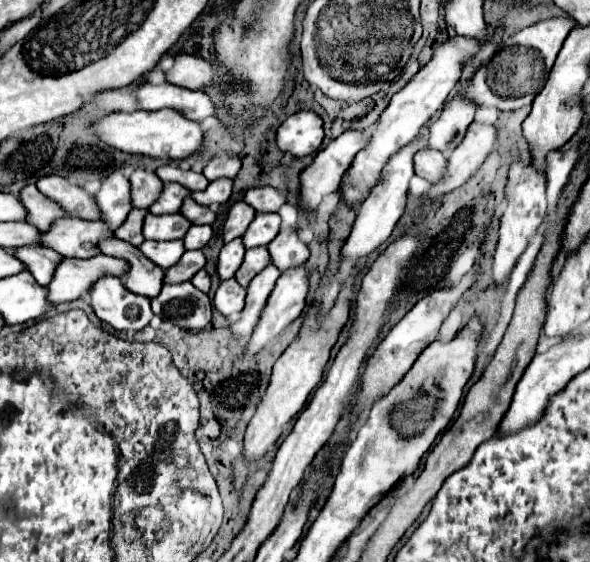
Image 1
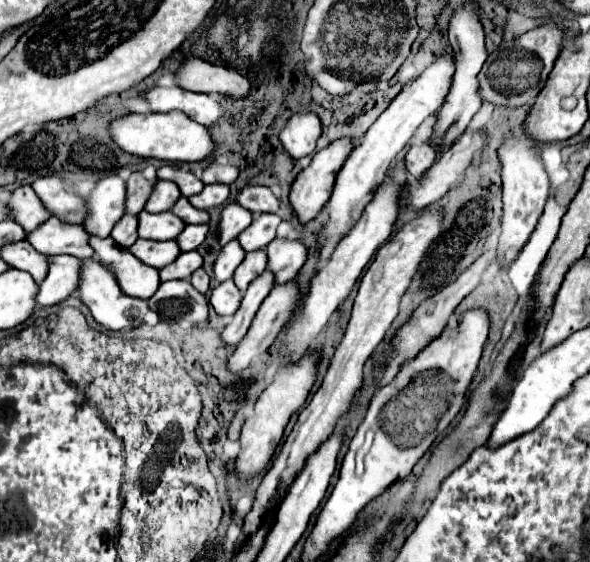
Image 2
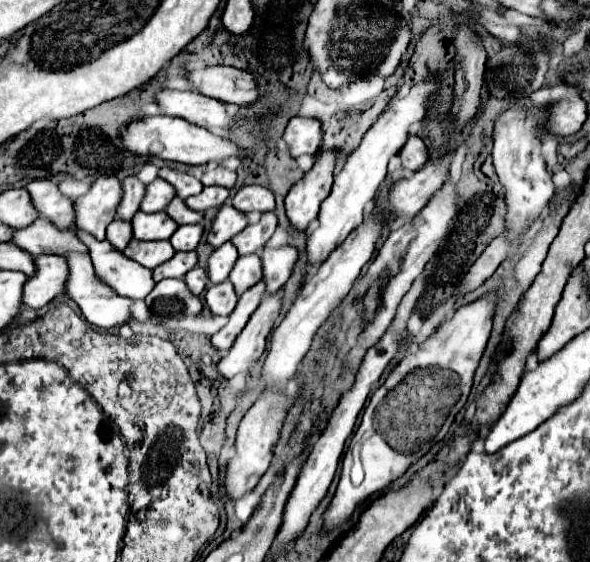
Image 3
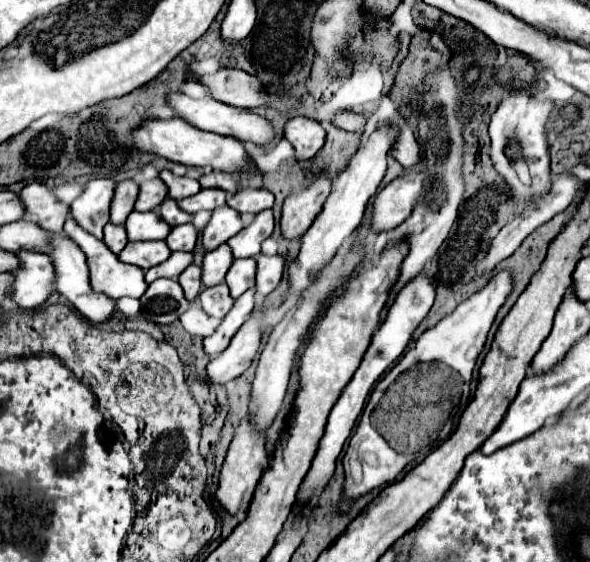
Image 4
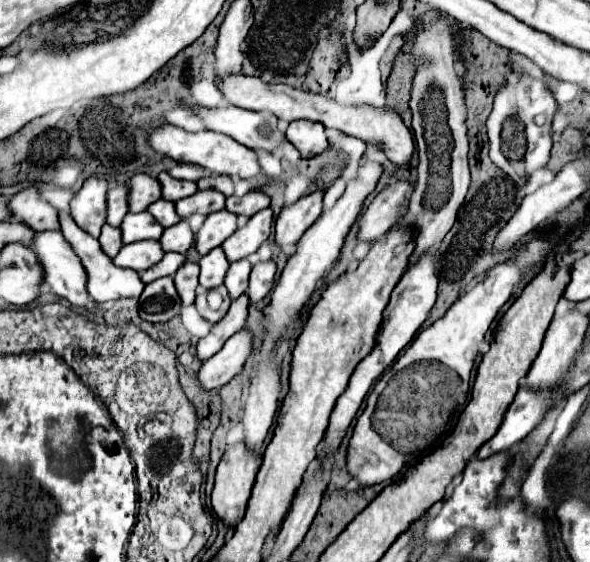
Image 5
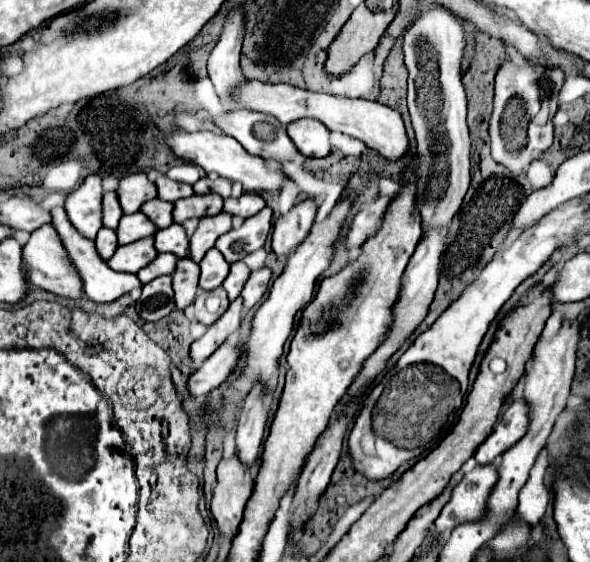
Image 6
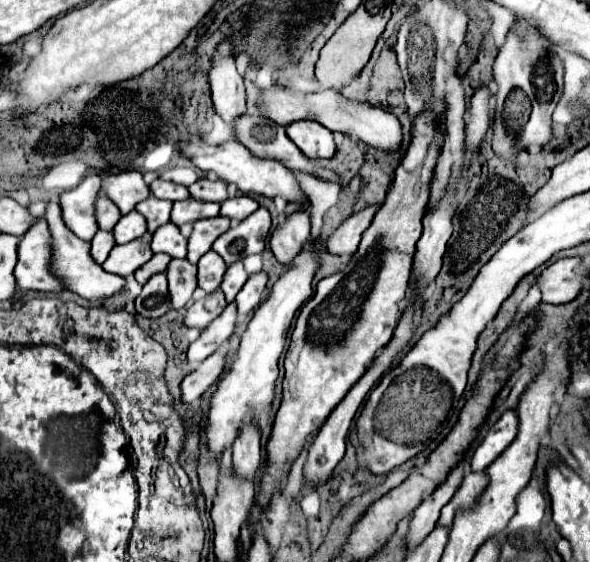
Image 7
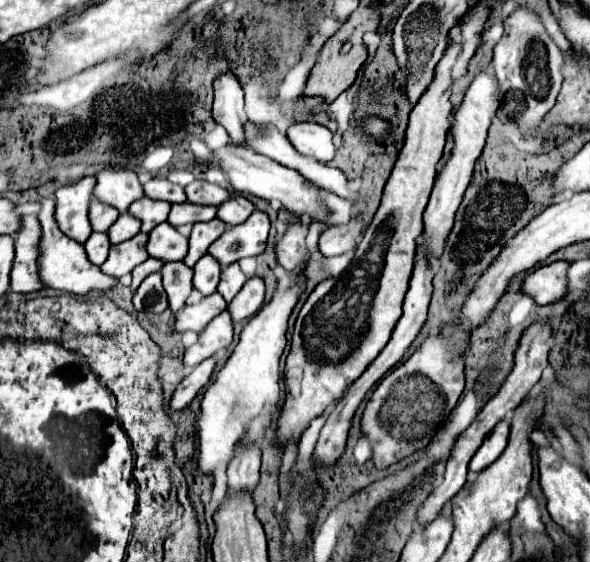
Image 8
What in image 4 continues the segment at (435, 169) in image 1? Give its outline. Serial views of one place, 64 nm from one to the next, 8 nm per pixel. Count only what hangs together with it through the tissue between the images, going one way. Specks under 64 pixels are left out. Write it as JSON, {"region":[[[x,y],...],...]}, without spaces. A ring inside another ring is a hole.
{"region":[[[404,124],[400,140],[396,142],[396,148],[392,148],[392,156],[404,166],[416,166],[420,162],[420,144],[414,136],[414,132],[408,128],[408,124]]]}

